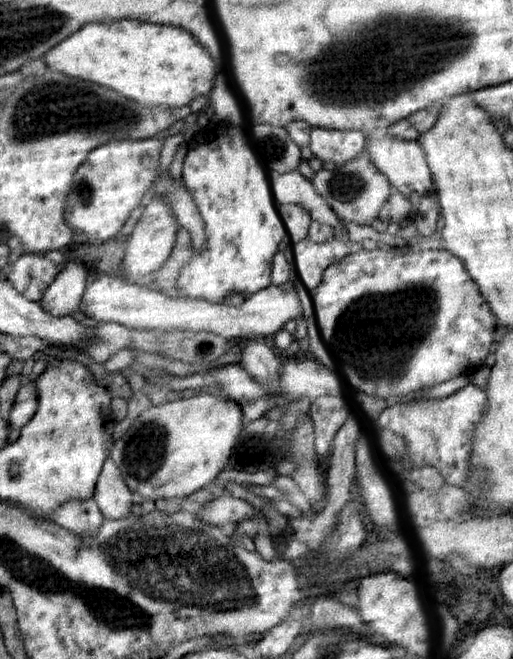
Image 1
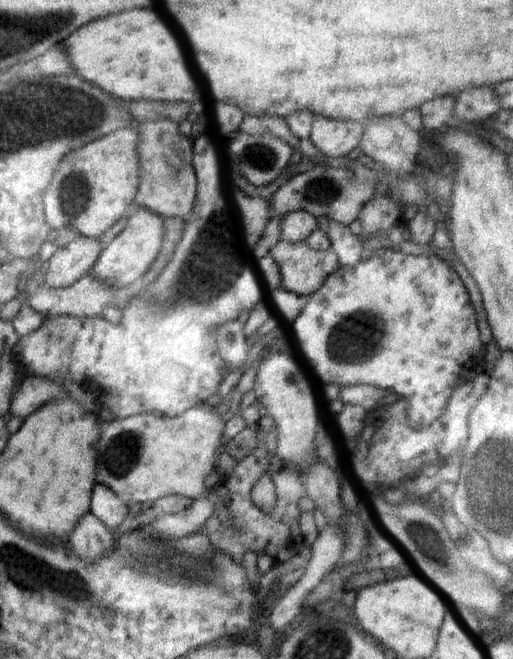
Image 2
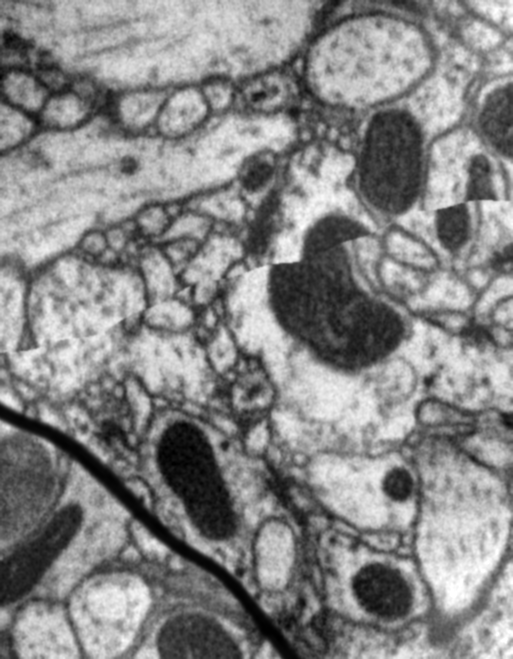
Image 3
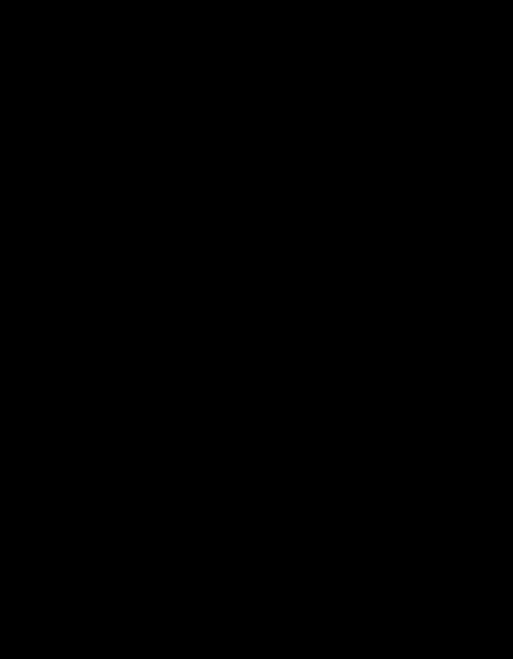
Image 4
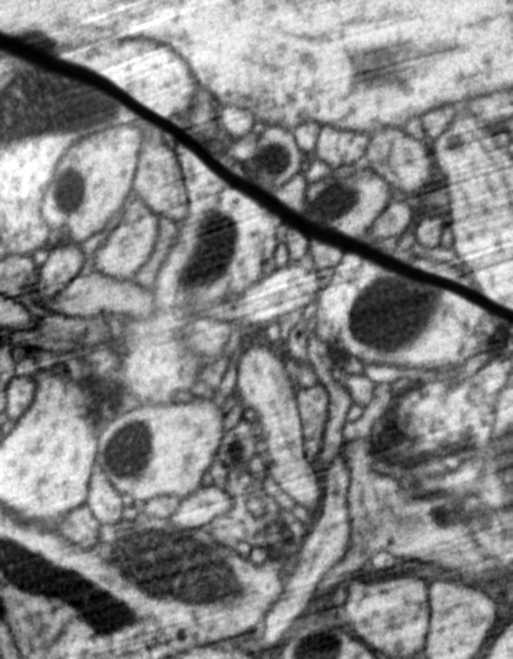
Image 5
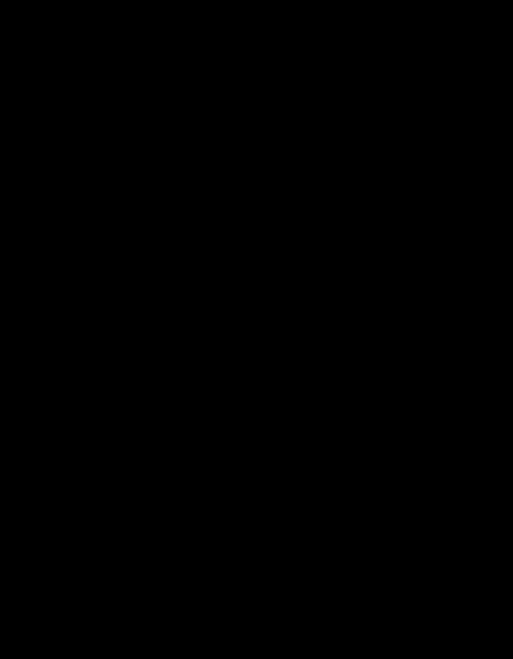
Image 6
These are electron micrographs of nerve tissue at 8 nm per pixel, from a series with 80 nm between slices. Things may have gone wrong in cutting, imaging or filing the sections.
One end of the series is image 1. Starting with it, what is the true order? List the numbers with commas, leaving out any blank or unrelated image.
1, 5, 2, 3

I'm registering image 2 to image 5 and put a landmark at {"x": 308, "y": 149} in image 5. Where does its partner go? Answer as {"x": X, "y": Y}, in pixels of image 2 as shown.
{"x": 304, "y": 142}

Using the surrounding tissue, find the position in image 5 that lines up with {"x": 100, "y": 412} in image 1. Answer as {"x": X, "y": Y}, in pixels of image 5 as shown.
{"x": 92, "y": 408}

